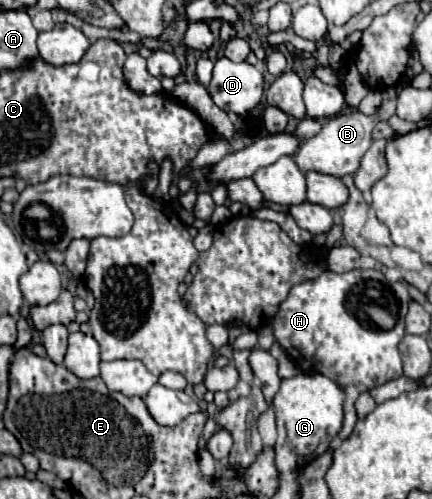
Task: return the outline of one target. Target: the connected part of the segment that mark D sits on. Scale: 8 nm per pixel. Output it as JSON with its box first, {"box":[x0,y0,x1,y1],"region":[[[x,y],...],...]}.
{"box":[208,58,264,116],"region":[[[220,58],[214,64],[208,92],[218,108],[244,116],[260,102],[264,92],[264,78],[262,72],[248,62],[236,64],[228,58]]]}

